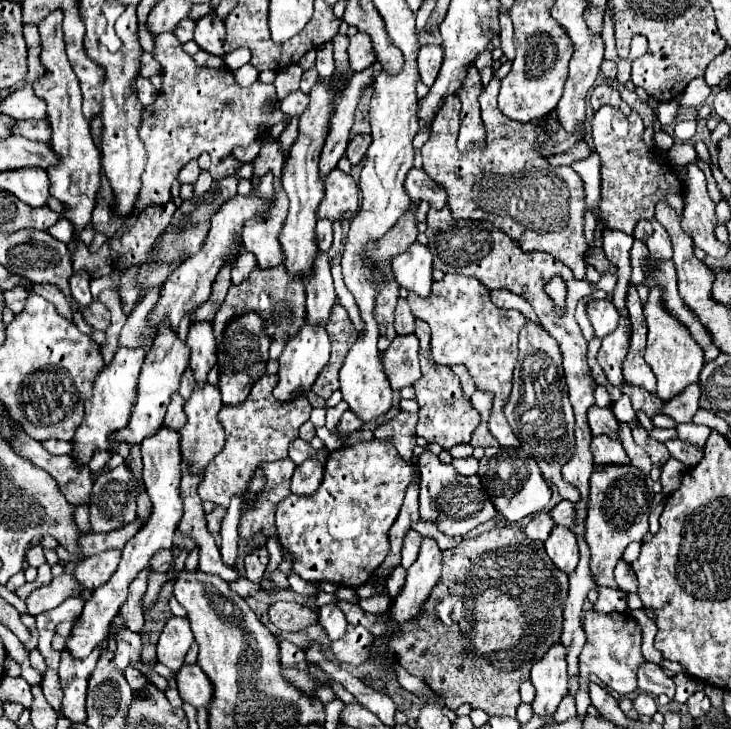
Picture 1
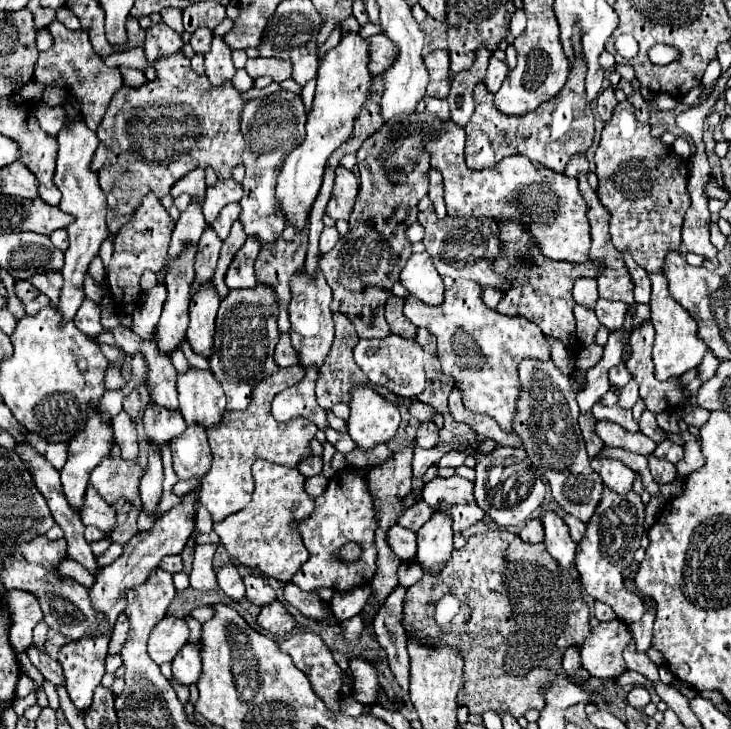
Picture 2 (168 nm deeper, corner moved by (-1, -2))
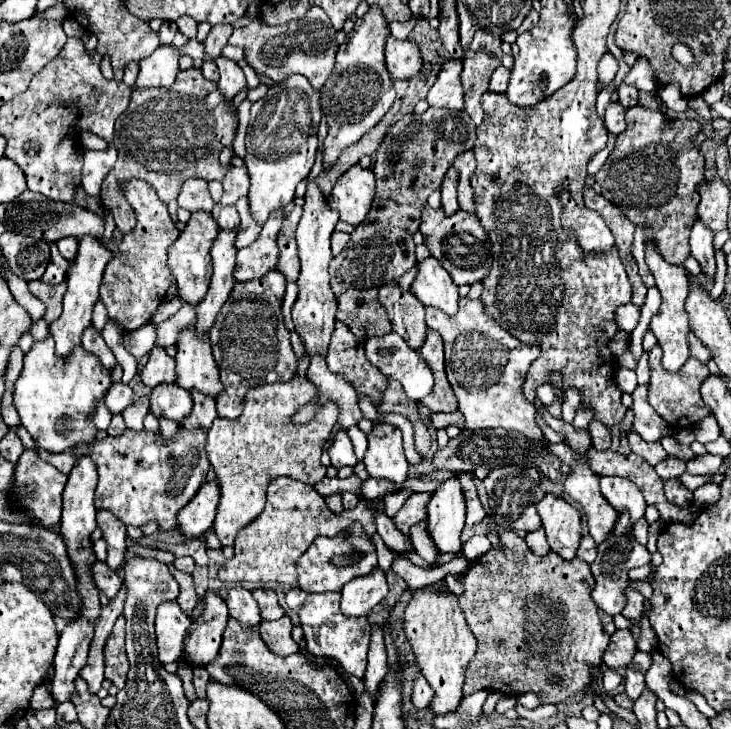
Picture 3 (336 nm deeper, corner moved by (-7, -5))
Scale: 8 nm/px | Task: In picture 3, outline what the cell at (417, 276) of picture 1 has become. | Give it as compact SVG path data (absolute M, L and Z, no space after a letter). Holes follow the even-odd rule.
M427 258L419 264L419 274L411 286L411 292L425 304L443 310L447 316L457 314L459 288L439 264L437 258Z

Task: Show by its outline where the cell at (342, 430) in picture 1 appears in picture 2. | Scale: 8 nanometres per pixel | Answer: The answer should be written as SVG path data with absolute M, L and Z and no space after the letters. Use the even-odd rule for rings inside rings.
M327 427L325 435L335 445L335 449L341 451L341 453L349 453L349 451L355 449L355 441L351 441L351 435L347 431L337 431L337 429Z

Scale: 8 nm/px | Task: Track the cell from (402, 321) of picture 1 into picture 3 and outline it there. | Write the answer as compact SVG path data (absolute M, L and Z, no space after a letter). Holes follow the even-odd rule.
M393 284L379 288L379 302L389 314L393 332L397 332L413 350L419 350L425 342L427 324L425 324L425 306L413 296L413 292L401 292Z

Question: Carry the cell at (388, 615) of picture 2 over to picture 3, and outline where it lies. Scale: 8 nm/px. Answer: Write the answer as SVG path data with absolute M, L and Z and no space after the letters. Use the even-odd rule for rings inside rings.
M423 676L417 678L411 700L413 700L413 704L415 704L417 710L427 710L429 708L431 700L433 700L433 688L429 686L429 682Z

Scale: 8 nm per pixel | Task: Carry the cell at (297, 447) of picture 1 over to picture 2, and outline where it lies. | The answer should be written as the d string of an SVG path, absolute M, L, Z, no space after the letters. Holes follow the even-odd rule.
M317 455L305 457L305 459L301 459L301 461L299 461L297 469L299 469L299 473L301 473L301 475L311 477L311 475L315 475L315 473L319 473L319 471L321 471L321 457L317 457Z

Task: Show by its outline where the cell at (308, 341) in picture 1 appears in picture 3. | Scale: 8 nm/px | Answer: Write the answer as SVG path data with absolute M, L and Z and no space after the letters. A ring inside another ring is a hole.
M307 182L307 194L305 194L305 206L303 206L303 218L297 226L297 246L299 246L299 258L301 258L301 274L297 278L299 296L293 306L293 324L295 332L301 336L305 350L309 356L321 354L325 356L331 332L335 326L335 312L337 312L337 300L329 286L329 262L333 258L329 238L335 230L335 224L339 220L337 210L331 210L327 204L327 196L321 192L321 188L315 182Z

